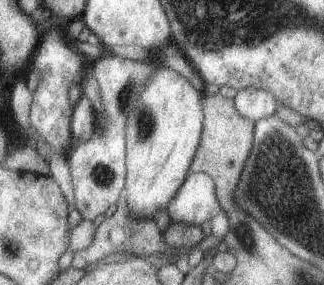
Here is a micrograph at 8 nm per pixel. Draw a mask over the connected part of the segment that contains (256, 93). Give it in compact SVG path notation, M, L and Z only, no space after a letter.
M246 88L238 91L233 102L236 111L241 116L254 122L274 115L278 107L276 100L259 88Z

